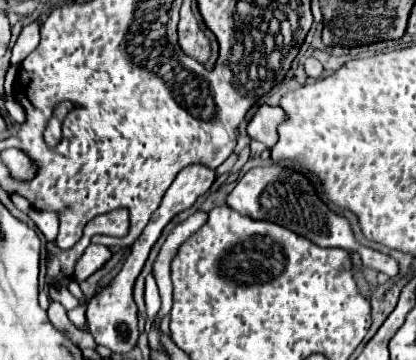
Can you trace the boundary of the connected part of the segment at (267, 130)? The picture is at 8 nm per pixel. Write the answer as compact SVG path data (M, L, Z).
M261 105L255 117L247 125L247 133L251 139L267 145L269 149L277 143L277 125L285 119L285 111L281 107L269 107Z

